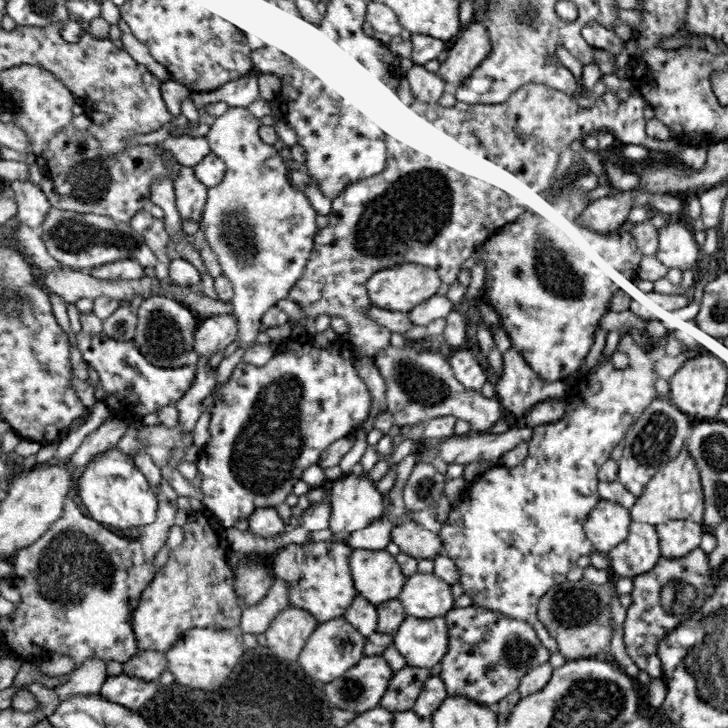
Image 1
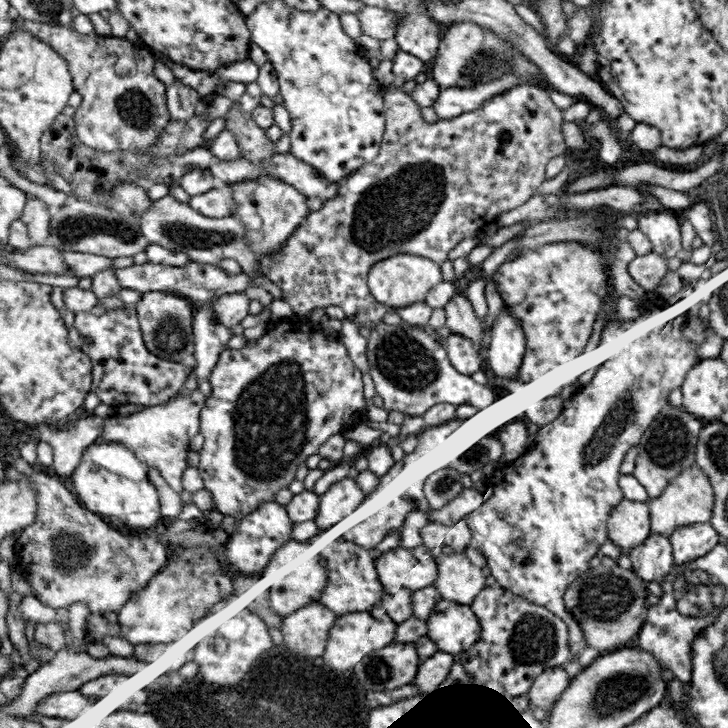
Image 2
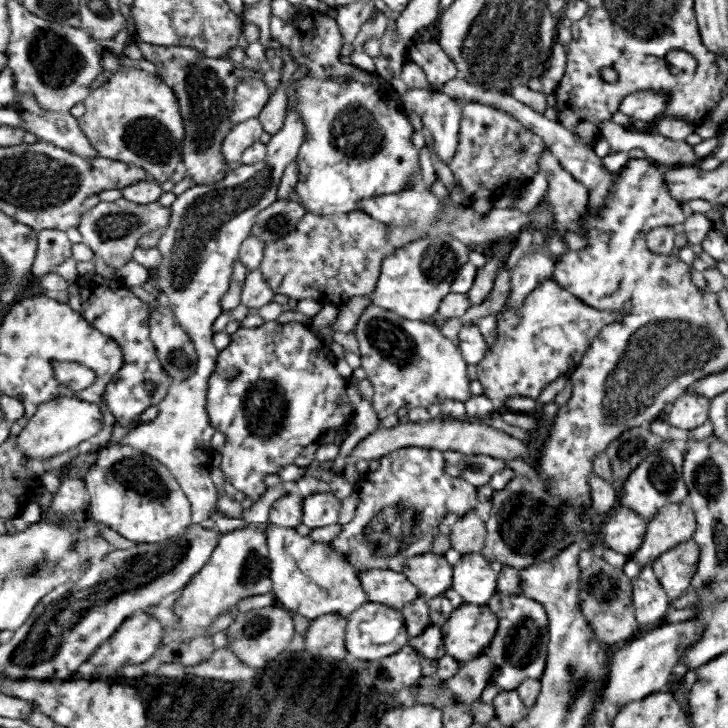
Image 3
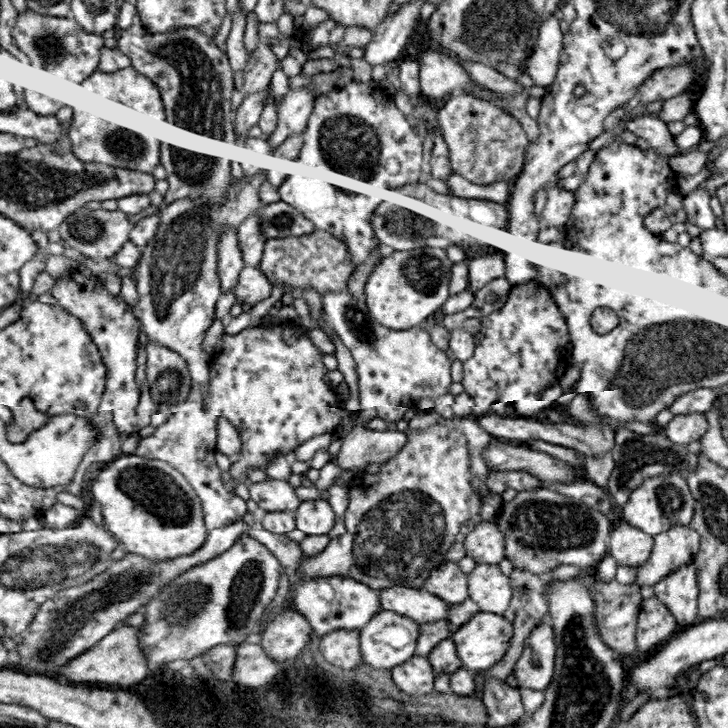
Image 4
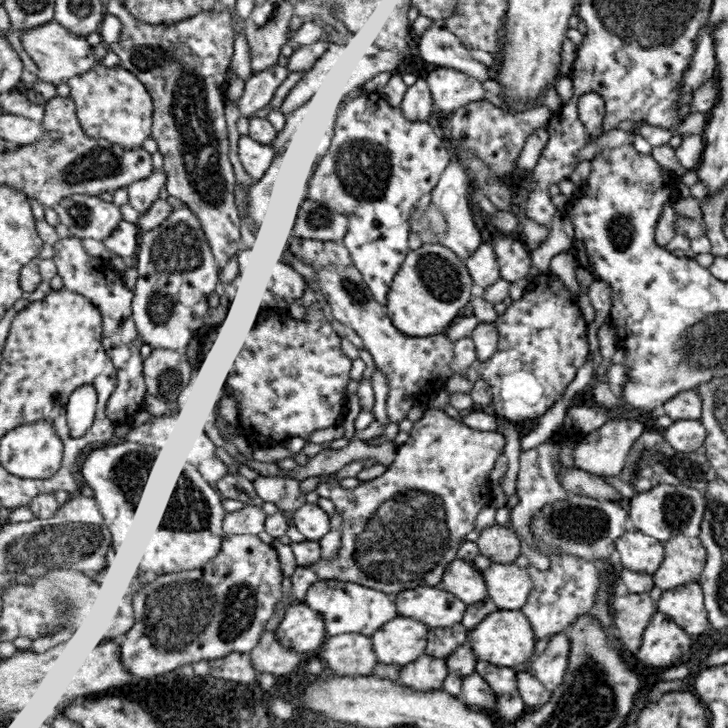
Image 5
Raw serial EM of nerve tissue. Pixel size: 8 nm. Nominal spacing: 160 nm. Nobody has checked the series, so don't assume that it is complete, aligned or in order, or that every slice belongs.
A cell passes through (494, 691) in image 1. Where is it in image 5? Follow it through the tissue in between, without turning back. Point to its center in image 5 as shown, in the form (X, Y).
(551, 668)

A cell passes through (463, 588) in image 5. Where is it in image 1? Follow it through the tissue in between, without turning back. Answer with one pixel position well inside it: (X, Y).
(379, 576)

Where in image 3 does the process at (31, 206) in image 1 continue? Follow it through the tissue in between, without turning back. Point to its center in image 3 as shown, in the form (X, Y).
(53, 248)

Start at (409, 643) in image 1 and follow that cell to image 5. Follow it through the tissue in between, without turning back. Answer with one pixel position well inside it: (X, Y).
(506, 638)

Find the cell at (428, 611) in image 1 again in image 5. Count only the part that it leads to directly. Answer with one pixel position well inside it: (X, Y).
(509, 586)

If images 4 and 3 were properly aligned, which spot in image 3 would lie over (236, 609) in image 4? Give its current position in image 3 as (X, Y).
(230, 606)

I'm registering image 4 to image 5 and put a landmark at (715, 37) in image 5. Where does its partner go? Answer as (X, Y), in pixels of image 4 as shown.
(707, 24)

